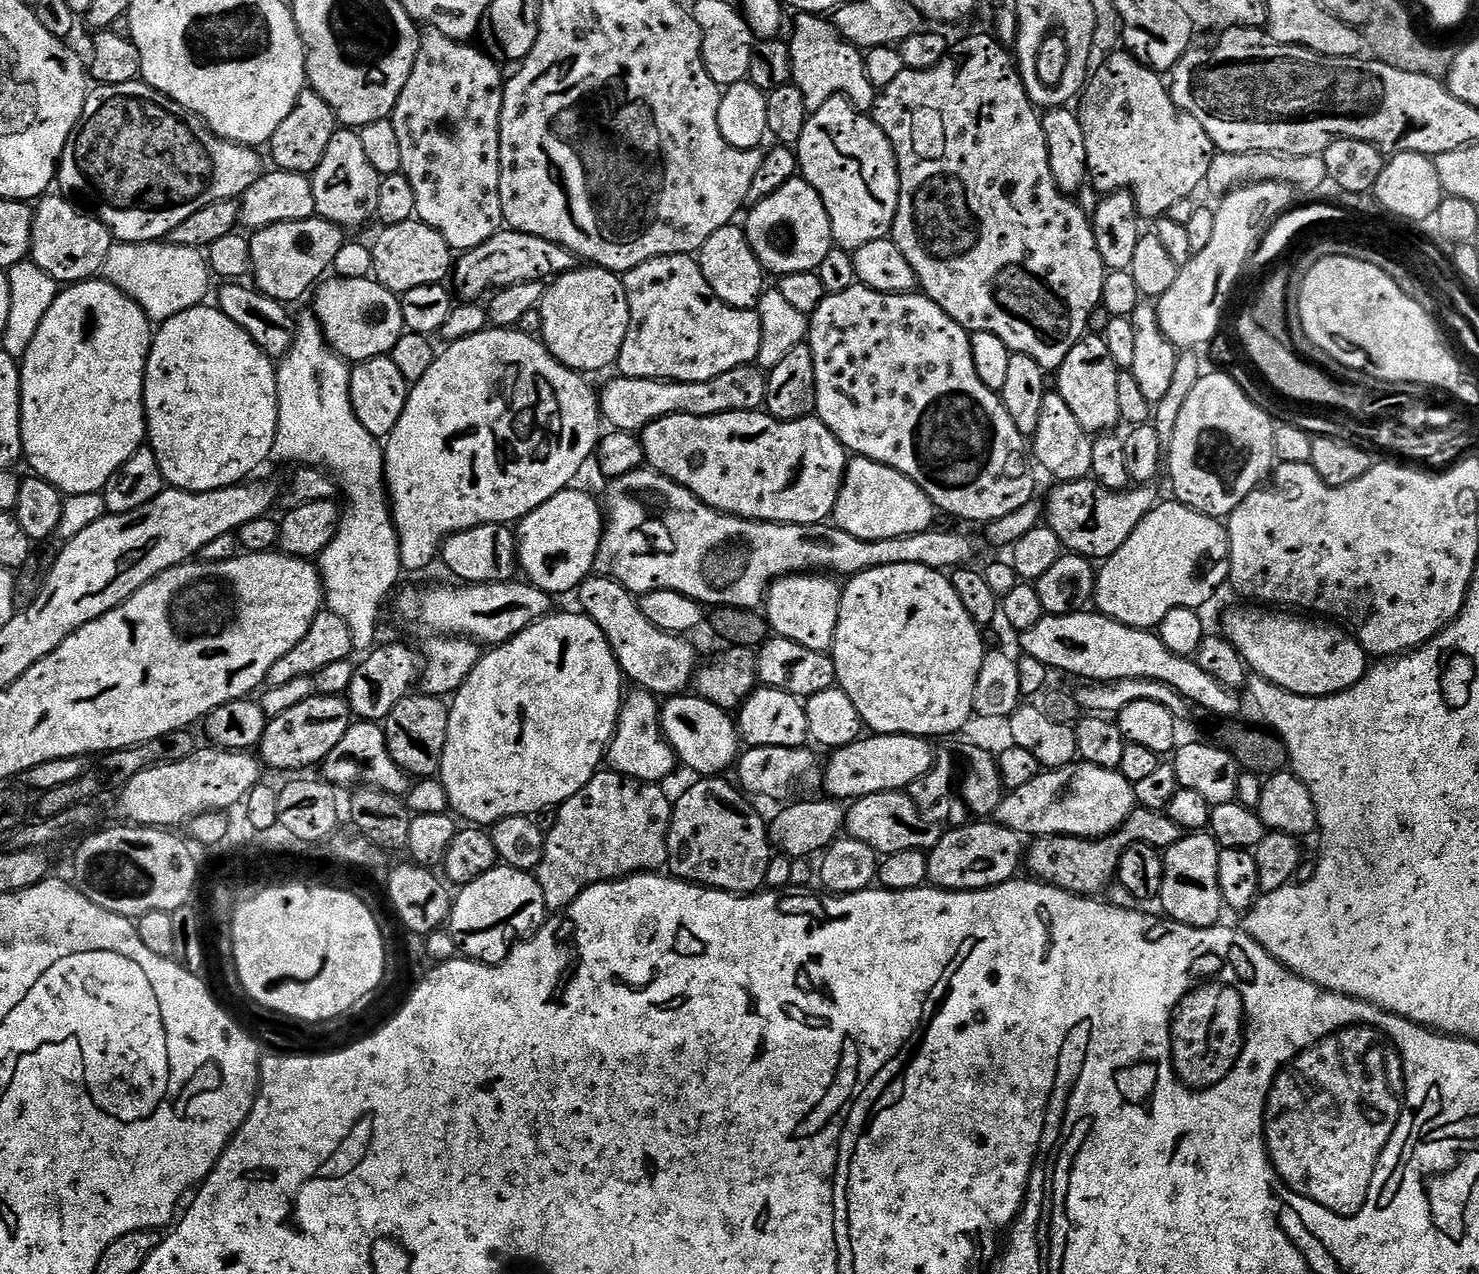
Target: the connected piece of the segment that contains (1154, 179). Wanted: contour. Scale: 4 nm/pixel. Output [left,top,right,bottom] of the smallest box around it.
[1078,50,1218,218]

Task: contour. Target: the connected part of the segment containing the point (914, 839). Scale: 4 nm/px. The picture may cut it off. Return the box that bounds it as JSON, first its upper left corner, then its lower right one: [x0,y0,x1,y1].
[844,791,942,857]

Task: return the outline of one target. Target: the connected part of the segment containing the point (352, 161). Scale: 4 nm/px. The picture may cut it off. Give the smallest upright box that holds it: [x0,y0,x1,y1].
[310,130,380,229]

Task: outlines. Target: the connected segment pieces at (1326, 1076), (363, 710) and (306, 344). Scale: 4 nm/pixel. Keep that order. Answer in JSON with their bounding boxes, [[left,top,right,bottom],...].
[[1264,1028,1404,1220],[346,644,421,722],[271,314,402,654]]

